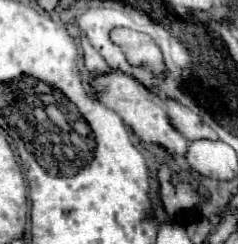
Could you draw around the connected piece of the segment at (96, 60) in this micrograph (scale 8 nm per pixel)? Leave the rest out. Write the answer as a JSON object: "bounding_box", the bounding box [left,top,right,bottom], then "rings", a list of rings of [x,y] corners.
{"bounding_box":[82,38,114,76],"rings":[[[82,38],[82,50],[84,50],[84,62],[86,62],[86,68],[90,70],[92,76],[104,76],[108,72],[112,72],[114,68],[88,44],[86,38]]]}

